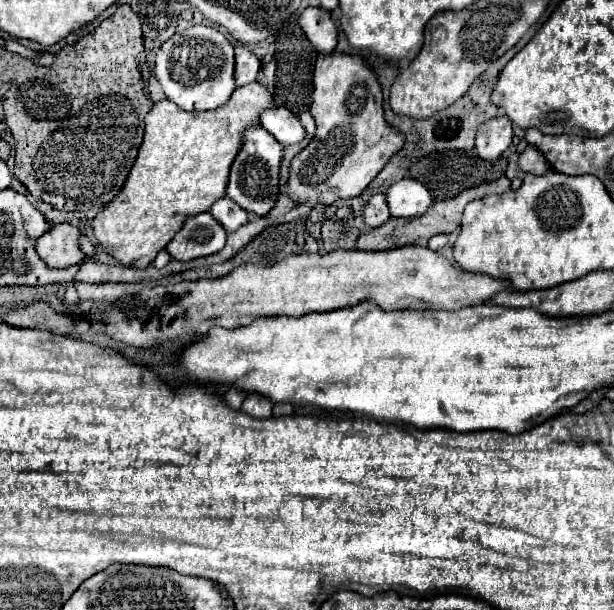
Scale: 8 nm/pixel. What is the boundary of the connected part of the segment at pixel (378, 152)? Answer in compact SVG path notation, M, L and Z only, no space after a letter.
M332 52L328 56L318 56L316 70L314 70L314 90L312 90L312 104L310 112L316 122L316 134L310 140L310 144L292 158L290 162L290 174L286 184L286 194L296 204L332 204L342 198L354 198L360 196L360 192L374 180L374 176L384 168L384 164L396 154L404 140L402 134L390 128L384 120L382 110L382 90L380 84L368 66L364 66L364 60L350 54L338 54Z

